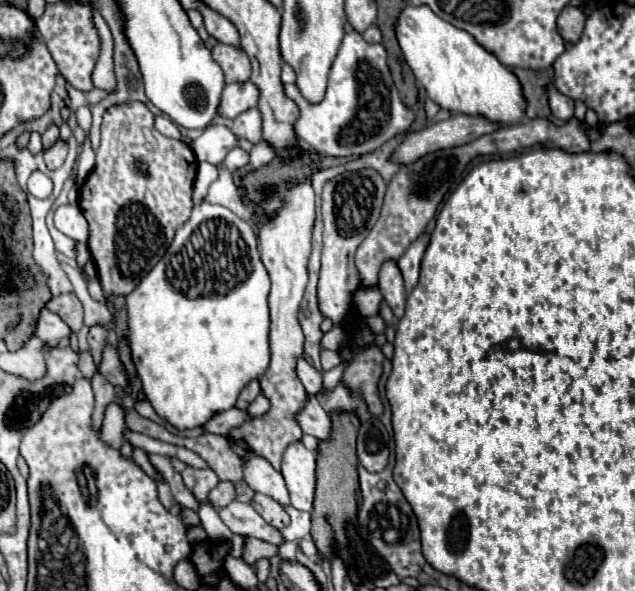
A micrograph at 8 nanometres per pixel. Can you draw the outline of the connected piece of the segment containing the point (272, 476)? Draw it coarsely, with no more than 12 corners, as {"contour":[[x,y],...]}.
{"contour":[[247,453],[243,481],[255,493],[289,505],[283,475]]}

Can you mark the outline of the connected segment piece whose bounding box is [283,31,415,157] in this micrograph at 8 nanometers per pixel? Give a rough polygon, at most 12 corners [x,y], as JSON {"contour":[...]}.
{"contour":[[347,33],[327,95],[295,85],[297,137],[357,157],[405,135],[413,109],[395,89],[383,45]]}

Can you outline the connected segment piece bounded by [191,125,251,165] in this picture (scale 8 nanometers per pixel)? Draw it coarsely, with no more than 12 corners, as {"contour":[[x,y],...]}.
{"contour":[[225,125],[207,127],[191,143],[199,161],[213,165],[241,147],[251,149]]}

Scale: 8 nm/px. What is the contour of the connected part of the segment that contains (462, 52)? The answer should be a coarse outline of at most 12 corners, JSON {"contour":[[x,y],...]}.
{"contour":[[427,5],[395,35],[441,109],[525,115],[519,79]]}

